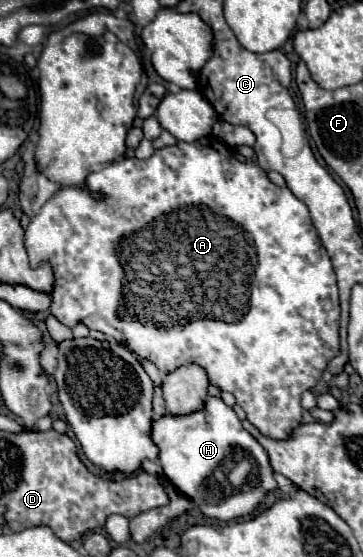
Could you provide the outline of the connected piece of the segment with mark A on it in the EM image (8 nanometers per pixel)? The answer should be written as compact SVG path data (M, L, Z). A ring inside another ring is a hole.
M203 137L195 143L179 141L177 145L157 149L145 161L135 159L135 157L125 157L115 163L109 163L101 171L95 171L87 177L87 187L91 191L105 193L103 201L95 201L85 189L77 189L77 187L59 189L43 205L41 213L29 223L29 227L25 231L23 245L27 249L33 269L39 267L41 263L49 263L55 273L55 289L51 293L51 307L49 307L49 311L55 319L59 319L67 327L75 327L81 319L85 319L89 315L99 315L99 317L107 319L107 323L115 331L121 333L121 343L127 349L131 349L135 355L139 355L147 361L155 363L157 369L163 373L171 373L179 365L191 365L191 363L203 367L207 371L209 383L219 387L221 391L229 391L235 397L237 405L241 405L245 409L249 421L265 437L283 441L283 439L291 437L293 431L301 425L301 413L303 413L301 393L311 391L321 381L321 375L327 369L327 363L335 355L339 355L339 295L337 295L335 271L331 267L329 255L327 255L325 247L321 245L321 239L319 239L315 227L311 225L307 205L303 205L303 201L299 201L287 187L273 185L259 165L241 163L235 159L235 155L223 143L219 143L219 149L215 145L217 145L215 137Z

